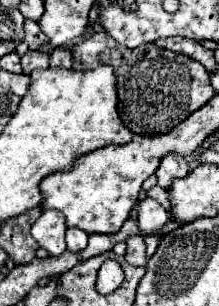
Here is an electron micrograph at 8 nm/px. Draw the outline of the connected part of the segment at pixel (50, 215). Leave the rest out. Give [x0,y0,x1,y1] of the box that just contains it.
[32,210,66,256]

